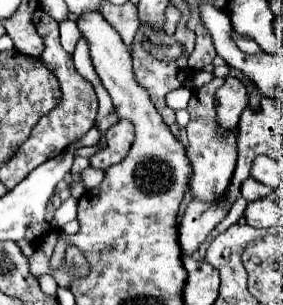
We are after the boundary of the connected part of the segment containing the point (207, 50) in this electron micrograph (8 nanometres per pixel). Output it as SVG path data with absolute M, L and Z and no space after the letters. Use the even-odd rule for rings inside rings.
M200 16L196 22L196 28L192 28L192 30L196 32L196 46L194 46L192 54L188 56L188 64L190 64L190 70L202 70L206 64L212 62L212 58L216 56L216 50L214 50L214 44L210 40L210 32L202 24Z

